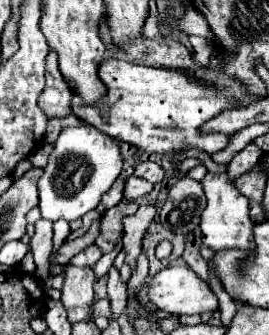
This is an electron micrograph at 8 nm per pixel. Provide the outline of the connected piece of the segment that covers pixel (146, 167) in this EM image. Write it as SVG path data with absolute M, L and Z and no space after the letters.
M150 160L140 162L136 166L136 172L134 174L140 176L140 178L146 178L152 184L160 184L164 180L164 168L160 164L156 164L156 162L150 162Z

